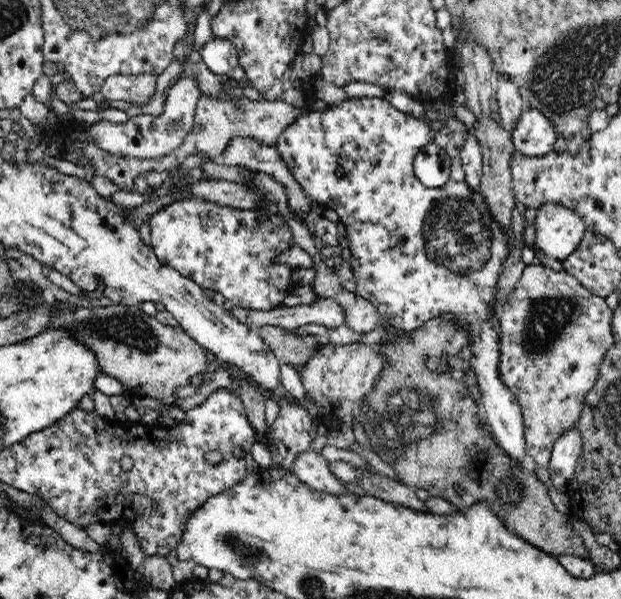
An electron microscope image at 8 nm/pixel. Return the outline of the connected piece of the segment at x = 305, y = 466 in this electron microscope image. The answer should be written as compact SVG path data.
M309 450L293 460L291 472L313 490L327 494L345 494L347 486L329 470L329 462L316 451Z

